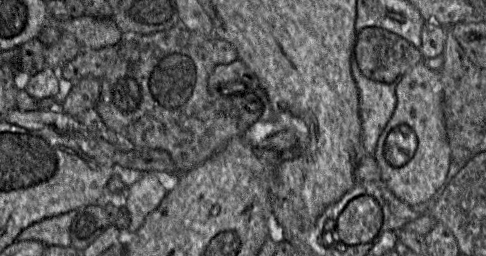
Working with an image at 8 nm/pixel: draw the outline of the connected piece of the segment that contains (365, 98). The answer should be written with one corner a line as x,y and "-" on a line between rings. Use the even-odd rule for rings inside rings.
354,58
351,73
359,93
362,144
367,154
374,155
379,136
395,110
395,89
401,78
390,83
373,81
362,74

